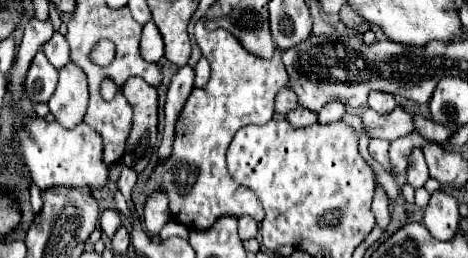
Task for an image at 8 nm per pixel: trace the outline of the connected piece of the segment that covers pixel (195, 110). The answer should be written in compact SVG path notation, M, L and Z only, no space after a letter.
M203 27L199 31L199 39L197 39L203 57L209 61L211 65L211 79L203 89L193 89L191 97L187 99L187 105L183 107L179 121L175 125L175 145L173 145L173 153L171 157L163 163L157 165L153 175L149 177L147 185L145 185L145 197L149 197L155 189L161 189L167 193L169 197L169 209L173 213L173 217L193 229L209 229L219 217L223 215L233 215L233 217L243 217L249 215L255 221L263 221L263 207L259 205L259 197L255 197L255 193L251 193L251 189L239 185L227 171L225 165L225 153L227 147L233 139L233 135L249 125L249 123L267 123L273 117L273 99L277 95L279 89L287 87L289 77L285 71L285 65L281 61L281 53L277 51L273 59L263 59L257 55L247 53L241 43L227 33L225 29L207 29Z

